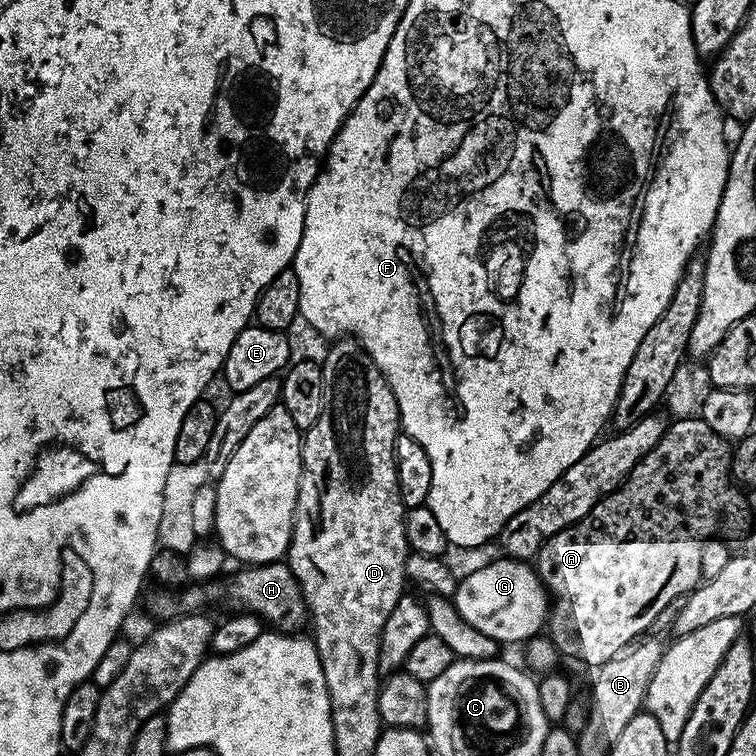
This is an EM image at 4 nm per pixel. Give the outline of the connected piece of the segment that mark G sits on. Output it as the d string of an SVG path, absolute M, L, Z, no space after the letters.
M499 558L490 566L475 571L456 585L454 603L458 614L501 645L527 642L545 627L550 611L550 593L544 587L540 573L531 563L511 558Z

